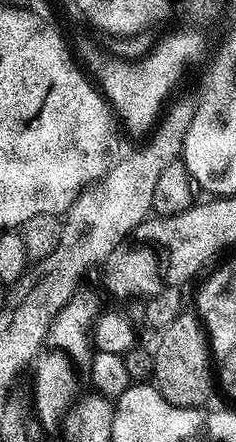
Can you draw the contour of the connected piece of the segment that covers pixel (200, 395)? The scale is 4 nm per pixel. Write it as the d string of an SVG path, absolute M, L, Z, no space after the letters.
M183 310L167 328L161 329L158 349L154 352L153 383L168 402L181 408L200 408L207 403L212 384L212 353L202 331L202 321L193 311Z

